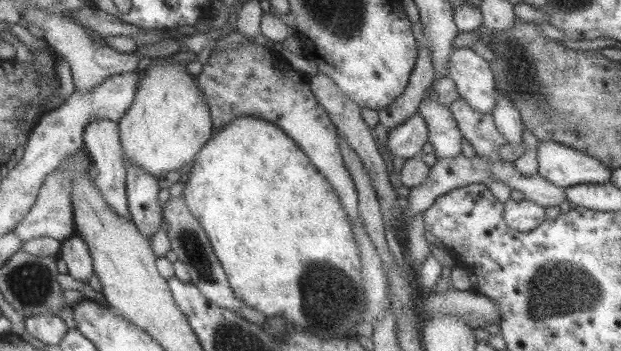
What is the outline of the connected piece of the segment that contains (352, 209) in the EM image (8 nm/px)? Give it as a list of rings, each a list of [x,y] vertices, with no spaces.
[[[251,42],[248,47],[225,49],[212,53],[208,64],[197,79],[205,100],[211,109],[215,130],[236,118],[255,117],[268,120],[297,141],[301,150],[310,158],[324,178],[339,195],[344,211],[352,222],[361,256],[364,293],[366,296],[365,322],[375,322],[385,314],[385,301],[389,292],[389,279],[385,276],[382,260],[376,246],[367,236],[358,211],[358,192],[339,150],[339,130],[317,101],[309,86],[308,77],[296,72],[275,49]]]

